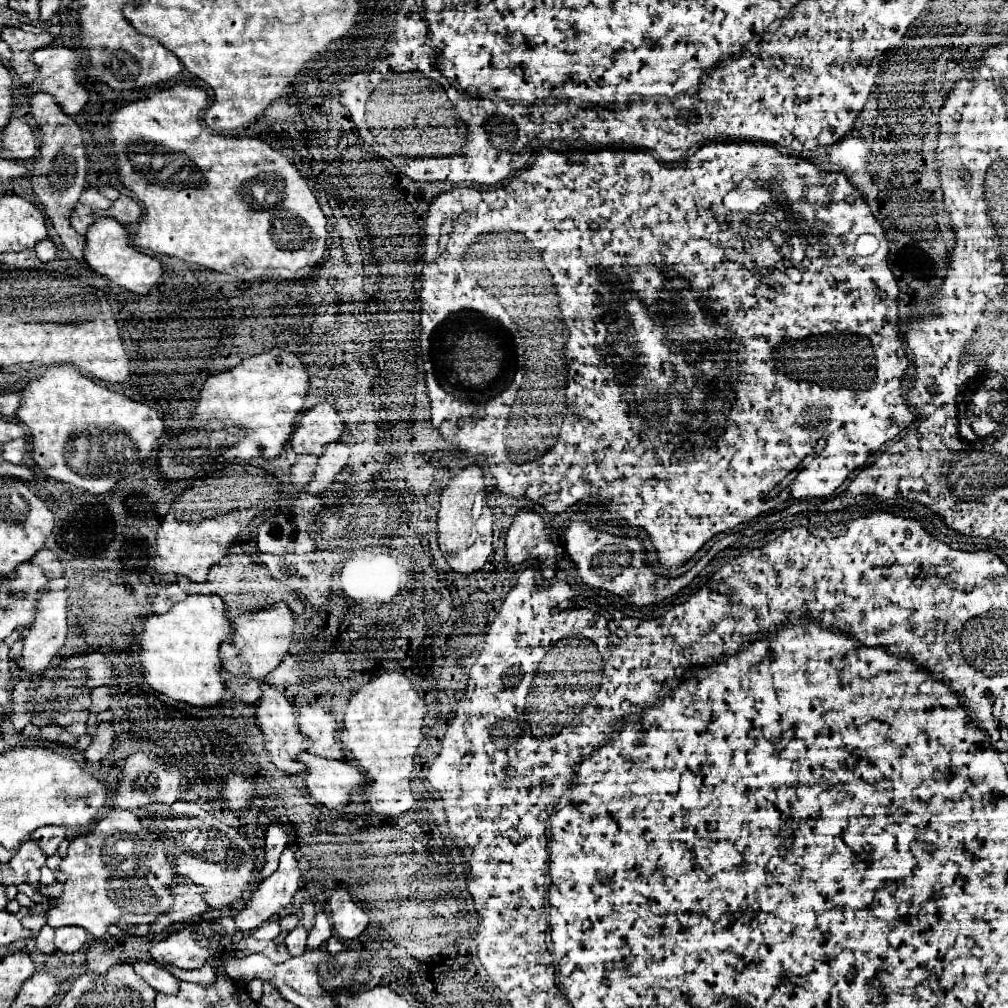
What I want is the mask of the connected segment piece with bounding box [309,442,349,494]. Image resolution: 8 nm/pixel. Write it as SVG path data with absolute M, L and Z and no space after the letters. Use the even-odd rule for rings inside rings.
M343 442L329 444L327 452L319 458L319 466L315 472L315 482L319 486L313 486L313 492L309 494L325 492L333 484L333 478L347 466L347 460L349 460L349 446L345 446Z

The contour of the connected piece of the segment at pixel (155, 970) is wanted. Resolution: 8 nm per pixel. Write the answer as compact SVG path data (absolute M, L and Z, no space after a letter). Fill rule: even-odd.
M133 962L135 972L157 992L161 994L177 994L179 980L165 968L159 968L151 962Z

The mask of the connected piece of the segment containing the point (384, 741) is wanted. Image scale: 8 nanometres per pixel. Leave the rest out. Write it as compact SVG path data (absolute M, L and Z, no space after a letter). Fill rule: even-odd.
M393 670L365 682L347 704L341 742L347 750L351 750L363 768L363 774L371 782L365 790L365 802L369 802L373 812L383 814L385 818L393 818L405 810L415 808L417 798L413 792L409 792L407 776L423 738L425 714L427 704L417 694L411 680L403 672ZM399 796L403 796L405 802L399 804Z

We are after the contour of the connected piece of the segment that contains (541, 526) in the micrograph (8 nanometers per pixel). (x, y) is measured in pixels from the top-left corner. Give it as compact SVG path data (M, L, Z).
M519 510L505 540L505 560L513 566L525 560L539 558L539 568L545 578L555 574L559 546L553 542L543 518L535 510Z

